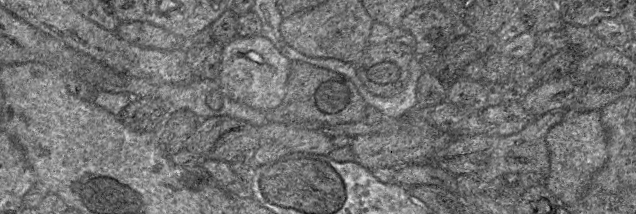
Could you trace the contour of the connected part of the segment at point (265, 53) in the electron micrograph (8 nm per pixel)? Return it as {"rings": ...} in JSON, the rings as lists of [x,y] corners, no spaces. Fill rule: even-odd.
{"rings":[[[262,35],[236,36],[223,45],[218,83],[230,98],[252,108],[269,112],[282,102],[291,68],[291,61]]]}

